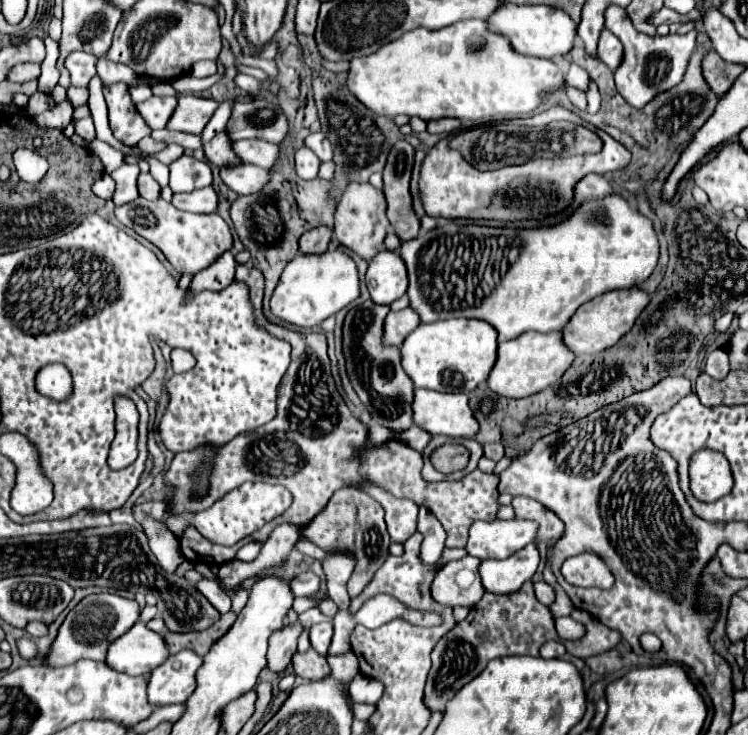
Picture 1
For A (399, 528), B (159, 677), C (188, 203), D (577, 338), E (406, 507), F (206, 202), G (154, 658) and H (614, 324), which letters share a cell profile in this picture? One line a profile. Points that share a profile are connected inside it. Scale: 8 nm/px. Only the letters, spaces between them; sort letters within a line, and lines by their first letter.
A E
B
C F
D H
G

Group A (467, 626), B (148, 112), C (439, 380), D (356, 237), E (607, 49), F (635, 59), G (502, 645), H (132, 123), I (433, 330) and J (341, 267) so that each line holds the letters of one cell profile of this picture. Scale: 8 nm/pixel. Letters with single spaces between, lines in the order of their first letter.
A G
B
C I
D
E
F
H
J

